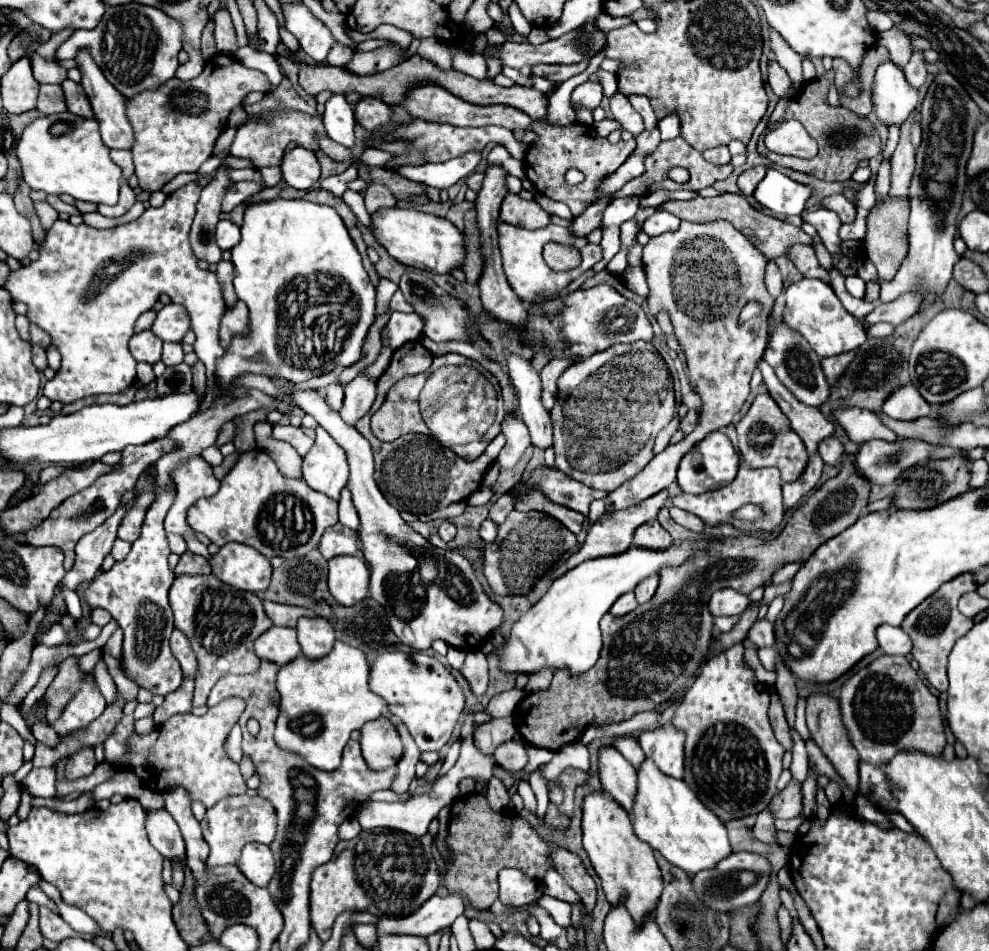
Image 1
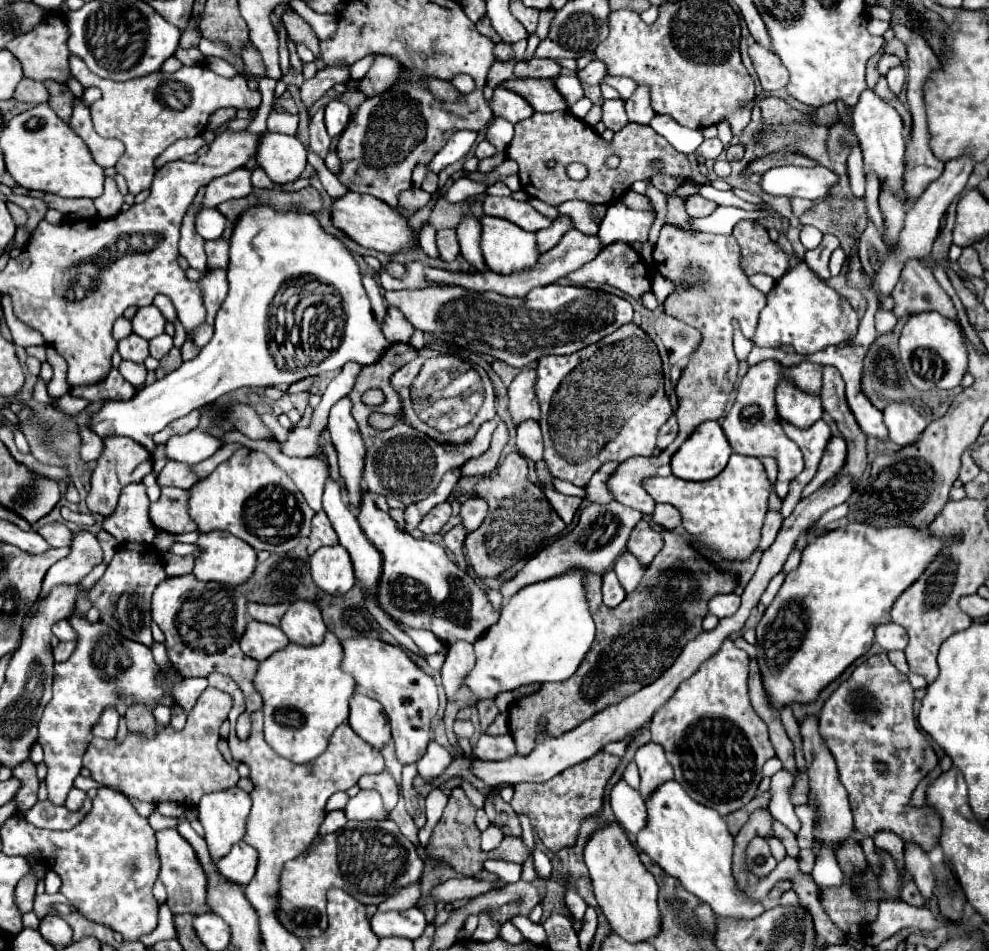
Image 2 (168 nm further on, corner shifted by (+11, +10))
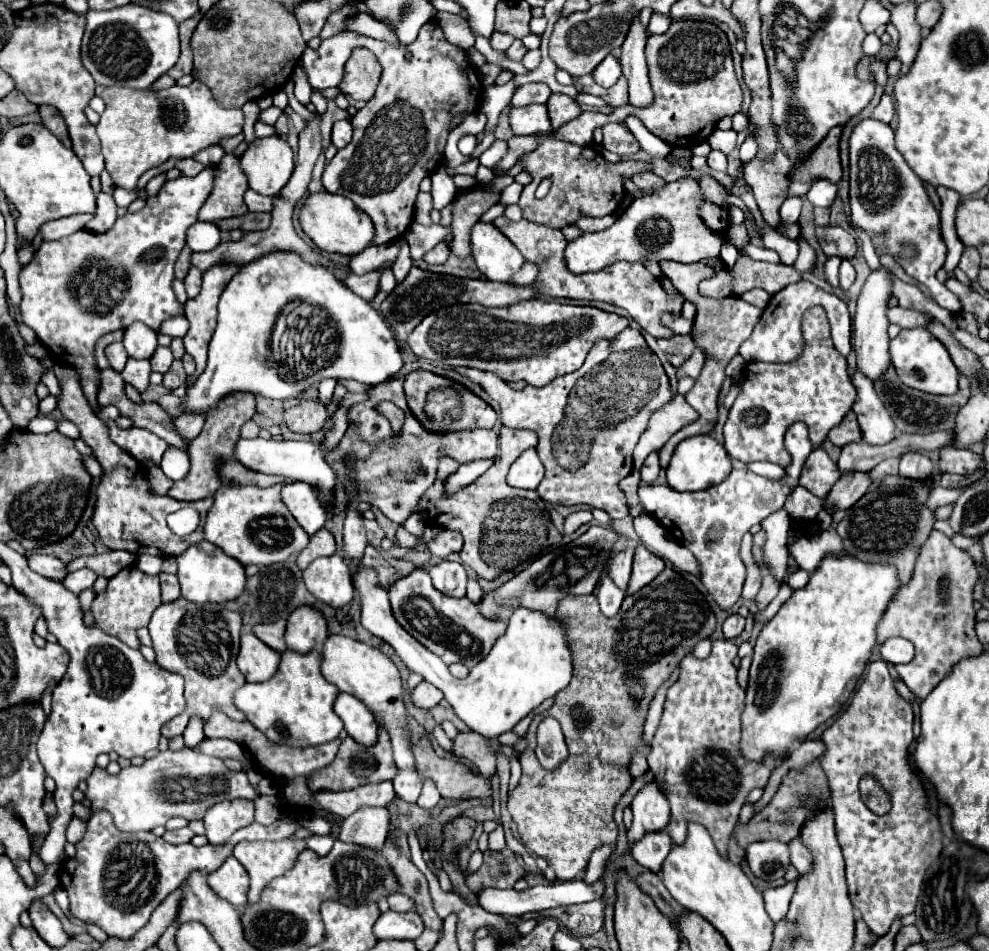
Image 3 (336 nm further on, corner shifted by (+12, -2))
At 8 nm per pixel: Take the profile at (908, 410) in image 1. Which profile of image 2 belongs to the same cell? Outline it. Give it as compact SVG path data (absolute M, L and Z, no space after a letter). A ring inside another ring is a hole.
M891 402L883 410L883 418L889 428L891 442L899 446L911 446L927 428L925 418L921 418L921 414L917 414L917 410L905 402Z

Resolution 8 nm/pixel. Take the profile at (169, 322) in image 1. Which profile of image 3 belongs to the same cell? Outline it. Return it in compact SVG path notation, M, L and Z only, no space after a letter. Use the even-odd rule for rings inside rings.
M130 324L124 330L124 340L122 340L128 356L132 358L150 358L158 346L158 332L150 330L146 324Z

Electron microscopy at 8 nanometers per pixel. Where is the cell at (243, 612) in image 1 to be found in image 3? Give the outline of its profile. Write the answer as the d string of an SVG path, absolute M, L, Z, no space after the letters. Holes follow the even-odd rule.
M178 598L168 604L160 604L148 624L156 662L168 670L184 676L186 680L186 702L188 708L184 714L176 716L161 728L162 736L172 739L183 734L190 716L198 714L204 722L210 718L214 706L222 708L230 718L244 720L244 712L234 706L234 692L246 684L244 674L236 666L238 642L240 642L242 618L238 612L228 610L224 604L206 602L194 604L186 598Z

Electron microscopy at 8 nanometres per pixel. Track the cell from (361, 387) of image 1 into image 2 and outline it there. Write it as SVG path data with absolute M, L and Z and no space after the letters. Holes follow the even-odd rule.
M341 398L329 414L331 442L339 454L339 476L347 490L347 500L353 508L361 504L363 494L363 468L365 468L365 444L359 434L357 422L351 416L351 400Z

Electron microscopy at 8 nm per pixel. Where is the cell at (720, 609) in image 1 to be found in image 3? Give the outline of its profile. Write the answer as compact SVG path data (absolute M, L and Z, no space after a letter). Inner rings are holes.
M730 614L726 620L724 620L724 636L726 638L736 638L742 630L744 630L744 618L740 614Z

